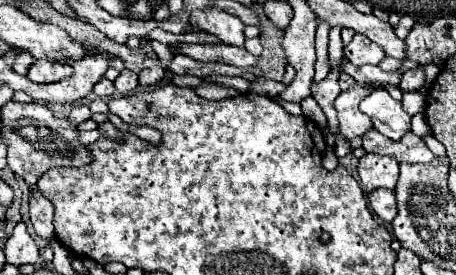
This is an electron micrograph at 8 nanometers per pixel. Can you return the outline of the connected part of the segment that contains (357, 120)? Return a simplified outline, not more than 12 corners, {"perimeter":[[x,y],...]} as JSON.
{"perimeter":[[368,88],[342,92],[334,108],[340,134],[350,142],[372,128],[358,110]]}

